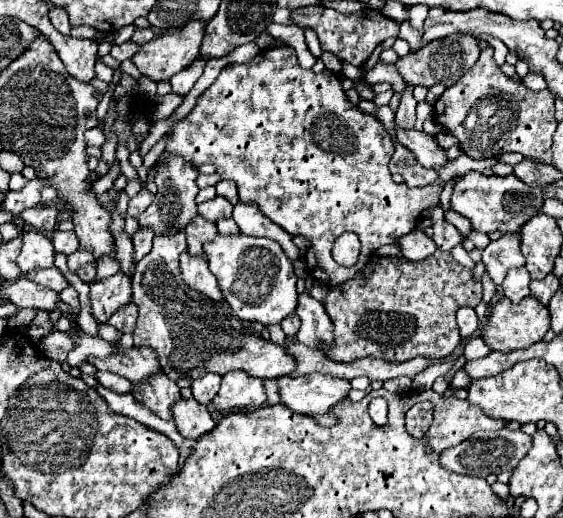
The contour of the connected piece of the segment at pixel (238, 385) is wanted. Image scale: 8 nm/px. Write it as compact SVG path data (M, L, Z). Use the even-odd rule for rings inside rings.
M227 372L221 376L221 388L213 398L213 406L217 410L255 410L261 408L265 400L267 396L259 378L251 378L243 372Z

